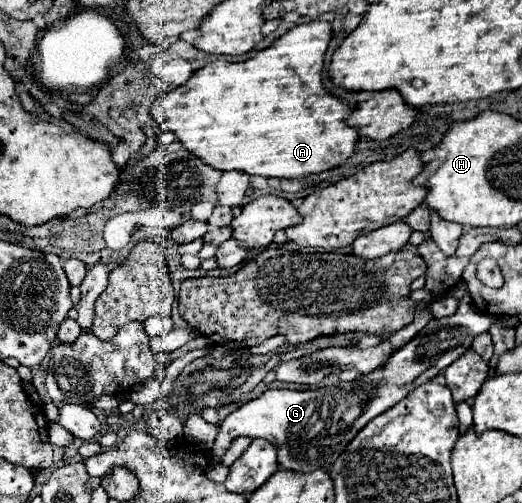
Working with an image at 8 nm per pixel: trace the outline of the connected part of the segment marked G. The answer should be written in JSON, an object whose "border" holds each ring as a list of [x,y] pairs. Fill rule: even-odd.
{"border":[[[461,280],[461,288],[463,298],[459,300],[457,314],[451,314],[449,318],[433,318],[423,328],[423,336],[415,336],[399,350],[393,350],[385,364],[371,374],[359,376],[345,386],[337,384],[319,390],[267,390],[259,398],[241,404],[221,422],[213,454],[219,458],[233,438],[249,436],[265,438],[277,448],[279,468],[295,472],[331,468],[345,446],[369,420],[395,406],[417,386],[433,380],[465,350],[469,350],[473,336],[489,330],[493,318],[489,314],[481,314],[473,306],[465,280]]]}

